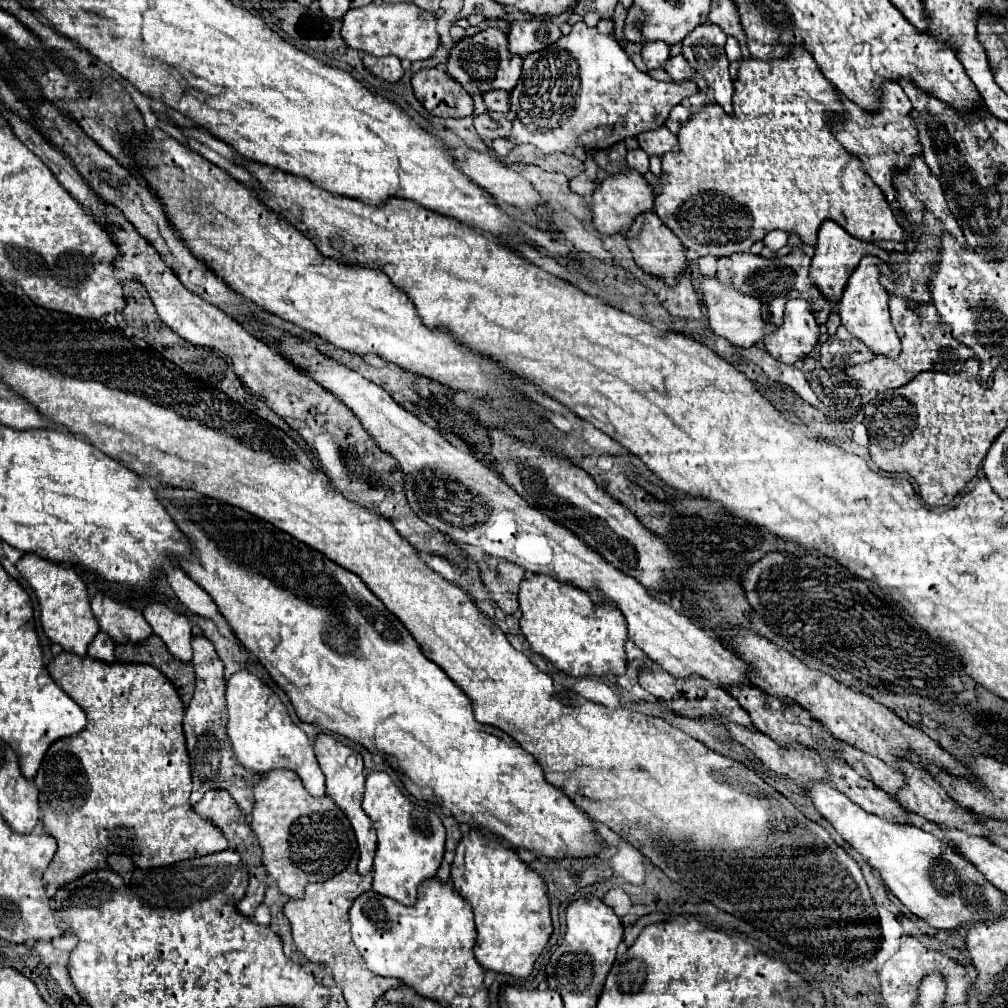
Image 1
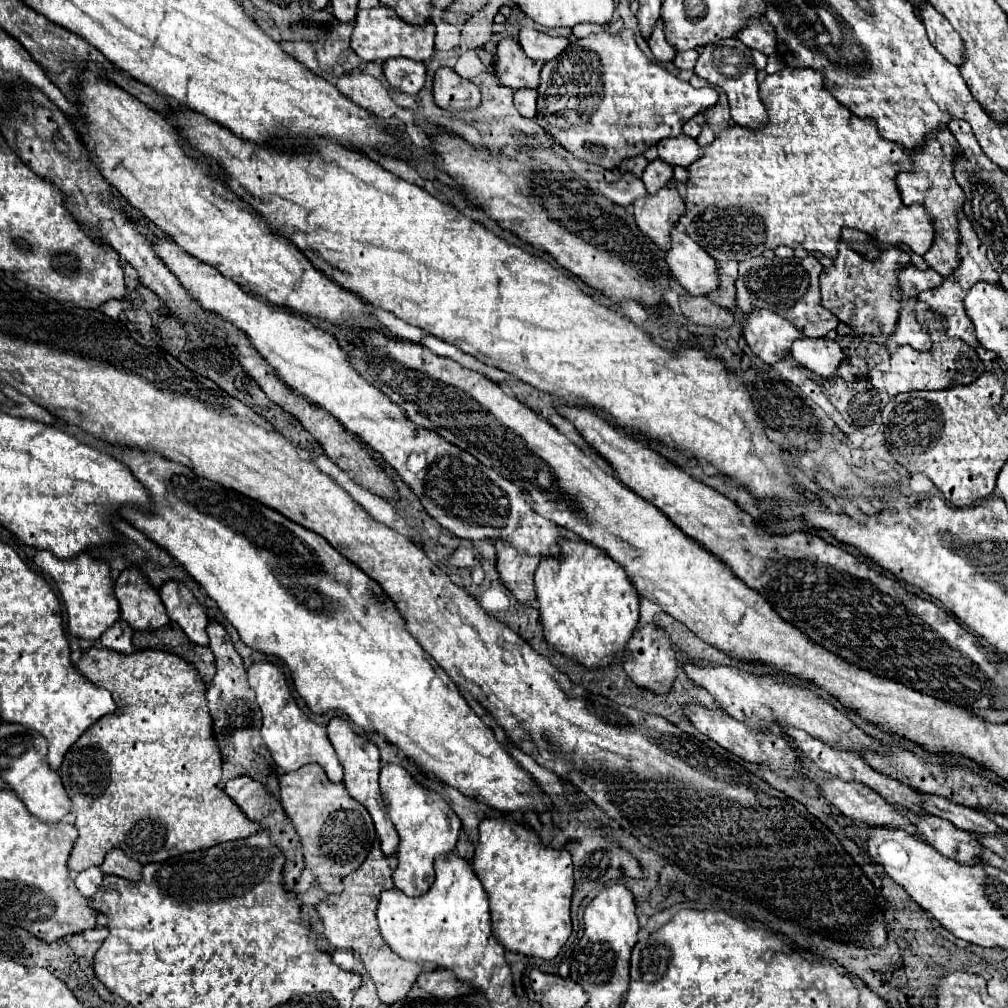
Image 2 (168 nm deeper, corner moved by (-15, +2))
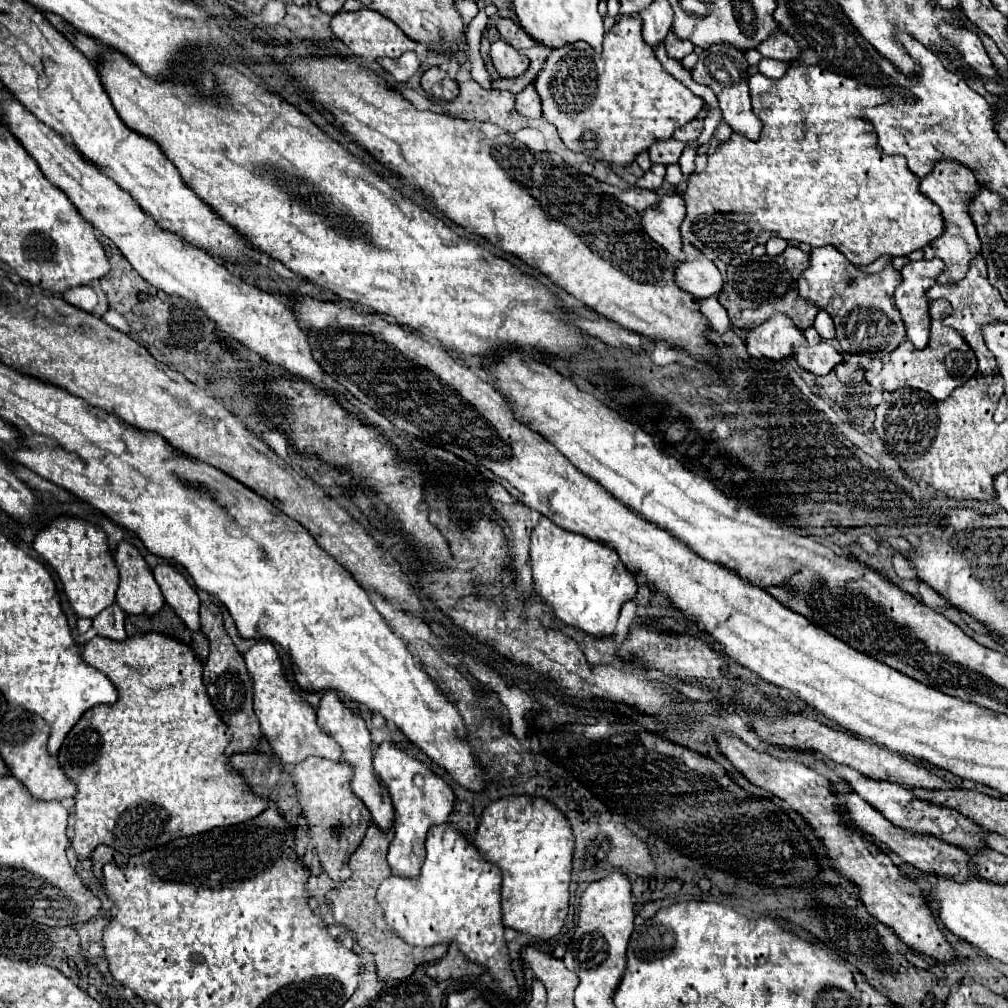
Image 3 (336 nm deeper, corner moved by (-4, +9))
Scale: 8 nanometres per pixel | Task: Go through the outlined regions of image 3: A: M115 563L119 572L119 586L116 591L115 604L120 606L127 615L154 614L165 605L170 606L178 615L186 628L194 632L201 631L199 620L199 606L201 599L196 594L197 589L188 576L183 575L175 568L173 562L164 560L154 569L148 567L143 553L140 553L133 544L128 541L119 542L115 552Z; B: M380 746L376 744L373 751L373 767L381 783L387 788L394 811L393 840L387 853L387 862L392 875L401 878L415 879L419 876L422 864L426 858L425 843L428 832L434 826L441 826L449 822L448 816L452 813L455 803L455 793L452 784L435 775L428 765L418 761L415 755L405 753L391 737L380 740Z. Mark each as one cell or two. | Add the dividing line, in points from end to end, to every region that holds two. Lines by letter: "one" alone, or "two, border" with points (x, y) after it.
A: two, border (153, 569), (153, 578), (159, 587), (165, 604)
B: one

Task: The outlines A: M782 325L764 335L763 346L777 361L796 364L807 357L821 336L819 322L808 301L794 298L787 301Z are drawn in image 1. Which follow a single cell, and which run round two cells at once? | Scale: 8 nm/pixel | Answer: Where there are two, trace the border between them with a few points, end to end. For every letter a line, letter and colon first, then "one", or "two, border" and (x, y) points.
A: one

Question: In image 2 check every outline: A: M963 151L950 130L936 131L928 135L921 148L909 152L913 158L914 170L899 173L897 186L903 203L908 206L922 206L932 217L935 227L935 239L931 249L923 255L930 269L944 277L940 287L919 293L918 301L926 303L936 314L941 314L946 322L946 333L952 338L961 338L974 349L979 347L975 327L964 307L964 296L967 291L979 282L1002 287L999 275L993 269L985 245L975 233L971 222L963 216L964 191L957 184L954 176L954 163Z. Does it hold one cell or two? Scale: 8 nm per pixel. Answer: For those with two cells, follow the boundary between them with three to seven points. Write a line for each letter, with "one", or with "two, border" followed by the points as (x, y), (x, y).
A: two, border (962, 214), (957, 227), (959, 233), (957, 250), (959, 261), (951, 273), (944, 278)

